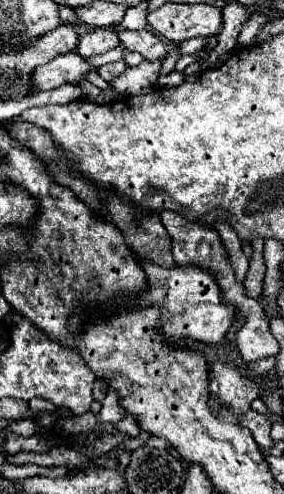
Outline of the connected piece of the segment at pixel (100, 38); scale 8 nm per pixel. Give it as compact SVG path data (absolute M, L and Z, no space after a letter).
M92 29L86 35L80 37L78 41L78 53L82 57L90 57L90 55L98 55L98 53L106 53L108 49L118 47L120 39L116 35L116 31L112 29Z

